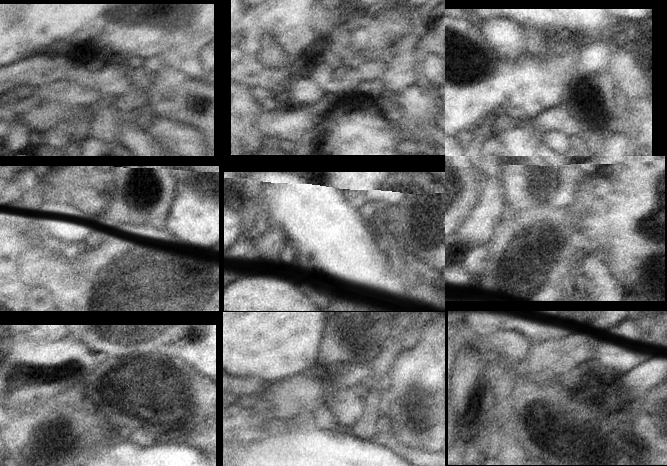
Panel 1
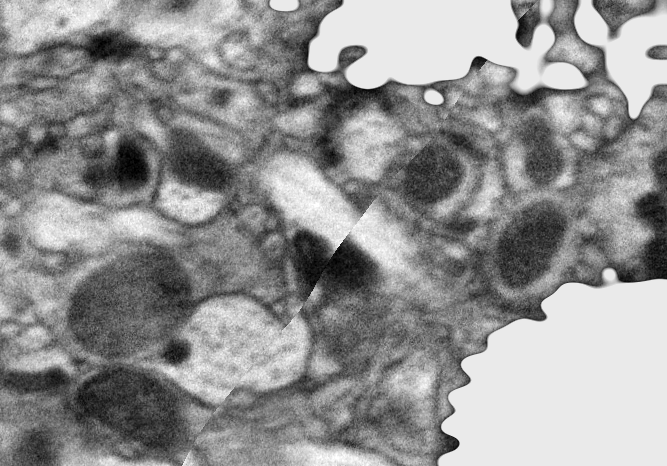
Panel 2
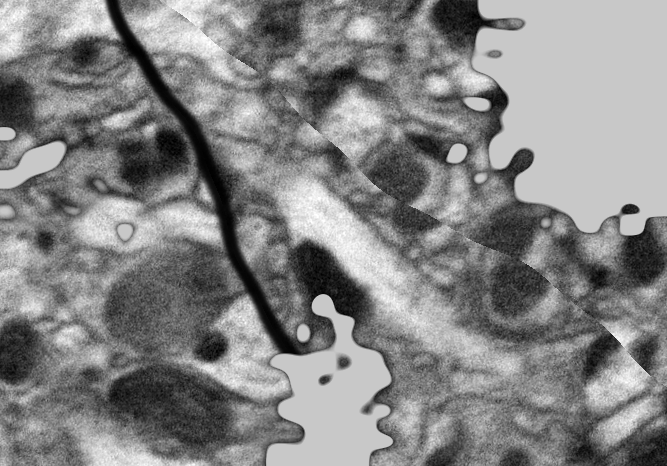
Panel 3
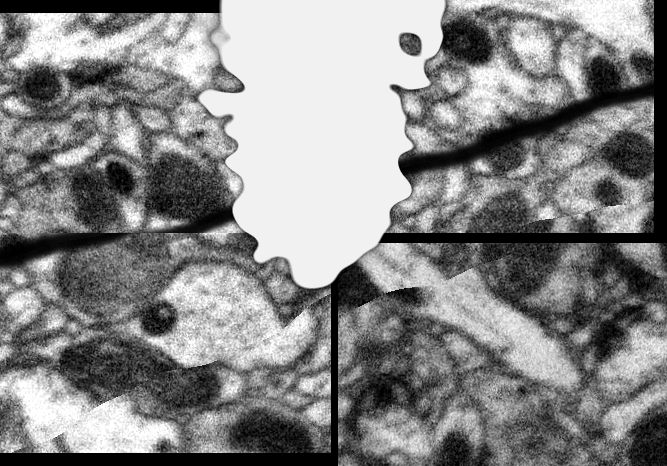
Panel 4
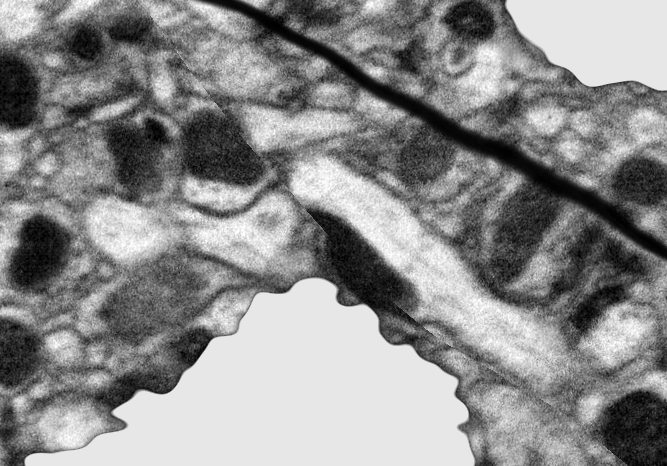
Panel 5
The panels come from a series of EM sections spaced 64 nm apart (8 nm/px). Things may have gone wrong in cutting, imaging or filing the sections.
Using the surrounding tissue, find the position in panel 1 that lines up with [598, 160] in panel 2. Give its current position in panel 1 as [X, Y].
[598, 180]

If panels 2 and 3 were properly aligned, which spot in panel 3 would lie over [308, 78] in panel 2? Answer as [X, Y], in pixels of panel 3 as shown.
[288, 63]

